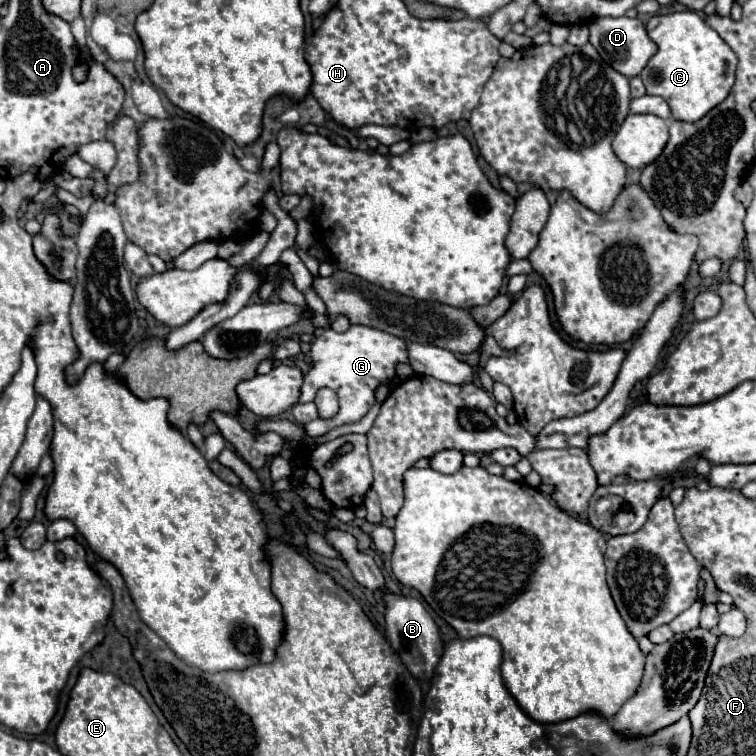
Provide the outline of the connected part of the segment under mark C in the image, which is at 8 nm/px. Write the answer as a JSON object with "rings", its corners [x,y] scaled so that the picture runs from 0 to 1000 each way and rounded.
{"rings":[[[899,15],[865,20],[854,30],[854,38],[860,52],[870,60],[870,70],[854,83],[847,104],[852,107],[857,126],[881,131],[892,157],[905,163],[923,160],[963,128],[971,112],[976,75],[923,17]]]}

